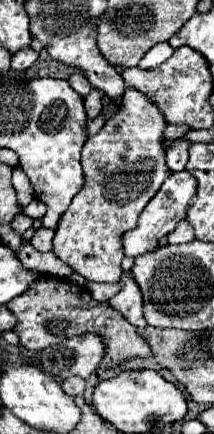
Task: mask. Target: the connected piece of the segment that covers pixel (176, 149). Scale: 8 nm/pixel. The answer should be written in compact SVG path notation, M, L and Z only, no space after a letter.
M177 139L177 141L171 143L171 147L167 149L167 167L169 167L169 171L175 173L175 171L183 171L185 169L187 159L189 159L187 147L189 147L189 141Z

